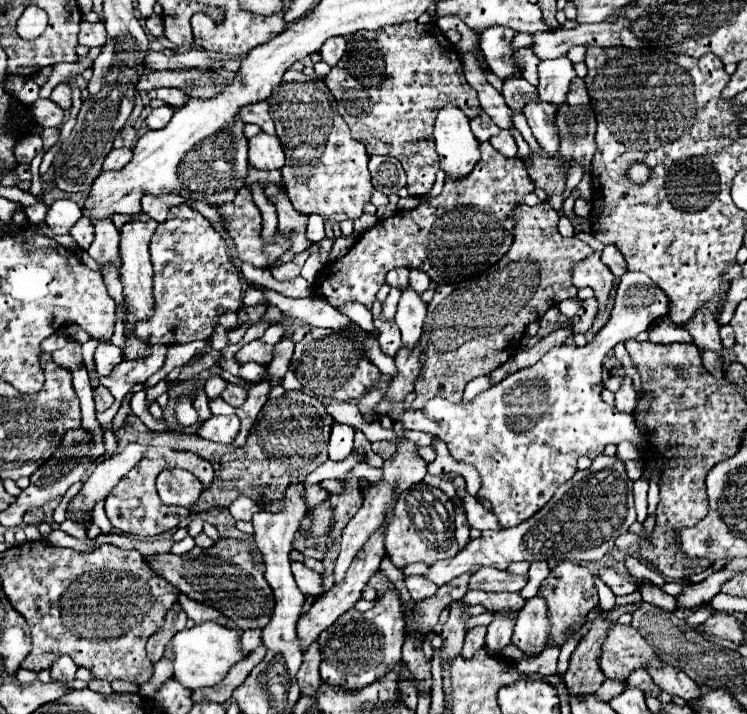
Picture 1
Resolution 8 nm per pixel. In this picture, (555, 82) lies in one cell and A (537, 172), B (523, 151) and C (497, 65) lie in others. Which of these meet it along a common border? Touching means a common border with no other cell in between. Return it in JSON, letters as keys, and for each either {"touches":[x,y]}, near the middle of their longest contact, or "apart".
{"A":{"touches":[567,92]},"B":"apart","C":"apart"}

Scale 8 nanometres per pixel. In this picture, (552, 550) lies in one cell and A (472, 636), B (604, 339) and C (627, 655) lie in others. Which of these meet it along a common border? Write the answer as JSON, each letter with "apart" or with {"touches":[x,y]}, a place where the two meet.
{"A":"apart","B":{"touches":[543,506]},"C":"apart"}

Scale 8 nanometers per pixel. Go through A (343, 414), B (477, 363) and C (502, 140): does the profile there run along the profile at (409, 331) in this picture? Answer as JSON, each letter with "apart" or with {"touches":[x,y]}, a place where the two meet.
{"A":"apart","B":{"touches":[423,322]},"C":"apart"}

